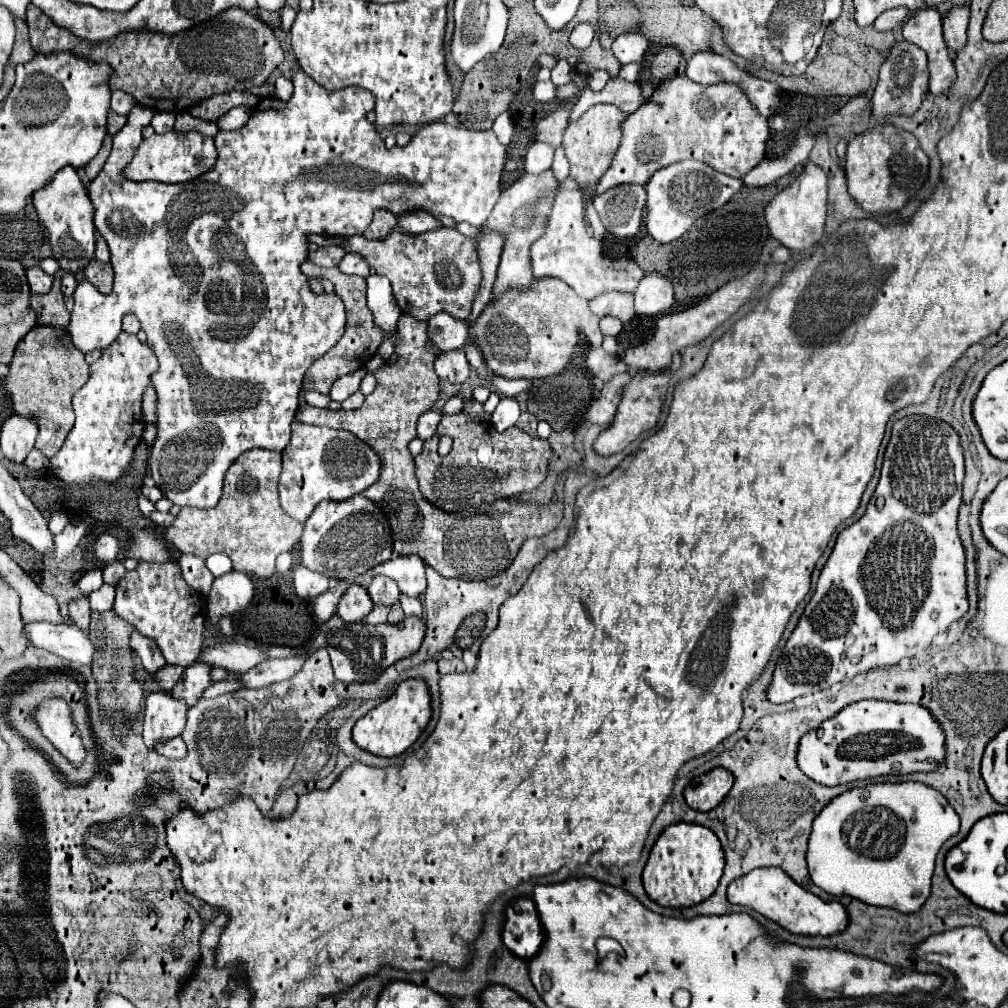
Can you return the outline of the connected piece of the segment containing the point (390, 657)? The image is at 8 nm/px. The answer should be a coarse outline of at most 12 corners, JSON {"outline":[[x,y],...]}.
{"outline":[[424,620],[320,626],[308,652],[326,648],[338,680],[374,680],[418,652]]}

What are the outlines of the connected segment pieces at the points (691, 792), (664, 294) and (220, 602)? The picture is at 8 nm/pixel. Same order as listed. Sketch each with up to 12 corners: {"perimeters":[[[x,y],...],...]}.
{"perimeters":[[[714,768],[684,788],[684,800],[710,812],[730,792],[734,776]],[[660,272],[642,276],[634,308],[662,316],[674,304],[674,290]],[[232,570],[214,578],[208,618],[244,610],[254,584]]]}

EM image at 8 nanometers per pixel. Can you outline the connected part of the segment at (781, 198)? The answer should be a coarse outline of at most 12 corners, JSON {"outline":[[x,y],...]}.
{"outline":[[816,164],[764,208],[770,236],[792,252],[822,238],[826,180]]}

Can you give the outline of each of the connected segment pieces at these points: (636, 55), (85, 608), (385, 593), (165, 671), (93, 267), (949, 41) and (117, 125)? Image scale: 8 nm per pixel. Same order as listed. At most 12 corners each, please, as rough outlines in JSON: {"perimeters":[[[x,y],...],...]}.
{"perimeters":[[[638,32],[622,34],[612,44],[620,64],[640,62],[648,40]],[[88,596],[68,604],[68,616],[82,630],[90,624]],[[376,576],[368,586],[374,604],[398,602],[398,586],[388,576]],[[182,666],[160,668],[152,674],[162,690],[178,682],[184,672]],[[92,258],[84,278],[102,294],[112,290],[112,266]],[[952,6],[942,18],[950,52],[966,44],[968,6]],[[108,114],[108,134],[114,136],[124,124],[126,116]]]}

